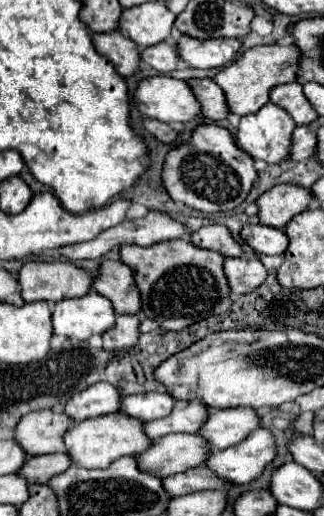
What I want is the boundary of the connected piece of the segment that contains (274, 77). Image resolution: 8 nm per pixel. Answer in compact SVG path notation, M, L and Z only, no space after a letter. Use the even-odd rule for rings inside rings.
M254 46L248 48L236 62L222 68L212 80L226 90L226 102L230 102L230 114L246 116L260 110L268 102L268 92L272 86L294 82L298 70L298 48L294 46Z

